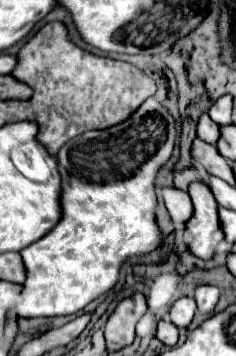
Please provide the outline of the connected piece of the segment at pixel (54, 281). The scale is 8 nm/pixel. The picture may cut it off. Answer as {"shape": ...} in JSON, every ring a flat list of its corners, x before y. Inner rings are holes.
{"shape":[[149,97,123,123,103,131,87,131,69,139,57,153,59,173,63,179,61,207,63,217,43,239,21,251,27,279,17,299,19,317,55,317,81,311,93,299,111,291,119,281,119,271,129,257,143,257,163,243,163,231,157,225,157,171,171,159,177,139,177,119,155,97]]}

